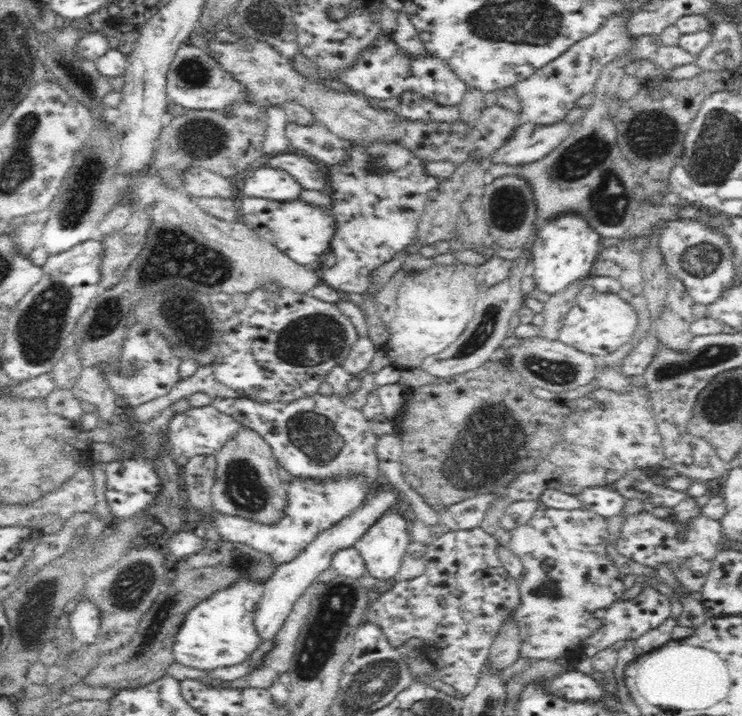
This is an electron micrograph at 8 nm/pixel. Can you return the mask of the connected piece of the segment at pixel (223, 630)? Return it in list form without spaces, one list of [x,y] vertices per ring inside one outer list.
[[[241,578],[214,592],[212,598],[199,602],[187,612],[175,644],[170,649],[175,661],[190,668],[209,671],[249,660],[249,656],[263,642],[253,624],[256,604],[262,594],[264,582]]]

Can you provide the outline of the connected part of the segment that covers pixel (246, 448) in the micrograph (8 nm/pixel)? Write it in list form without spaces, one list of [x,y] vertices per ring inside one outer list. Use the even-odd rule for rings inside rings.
[[[242,426],[215,454],[215,459],[217,465],[211,502],[216,511],[222,515],[240,516],[242,519],[266,525],[274,525],[284,517],[285,509],[288,507],[286,486],[280,479],[277,458],[272,452],[271,446],[258,432]]]

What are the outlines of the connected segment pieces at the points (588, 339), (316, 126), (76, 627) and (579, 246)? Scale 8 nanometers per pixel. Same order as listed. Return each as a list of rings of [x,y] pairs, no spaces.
[[[590,282],[582,286],[581,290],[576,302],[564,317],[558,339],[586,354],[602,359],[630,340],[638,324],[638,315],[618,294],[601,294]]]
[[[317,120],[308,126],[289,124],[288,137],[292,151],[304,154],[321,165],[346,165],[349,160],[349,142],[332,134]]]
[[[93,600],[78,601],[75,609],[69,614],[69,622],[76,645],[96,643],[100,630],[100,615]]]
[[[566,212],[548,220],[536,230],[530,246],[535,286],[543,293],[556,295],[582,278],[590,278],[596,255],[600,250],[600,235],[587,220],[574,212]]]

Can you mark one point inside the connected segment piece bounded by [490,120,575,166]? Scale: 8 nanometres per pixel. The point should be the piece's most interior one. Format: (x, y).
(529, 142)

